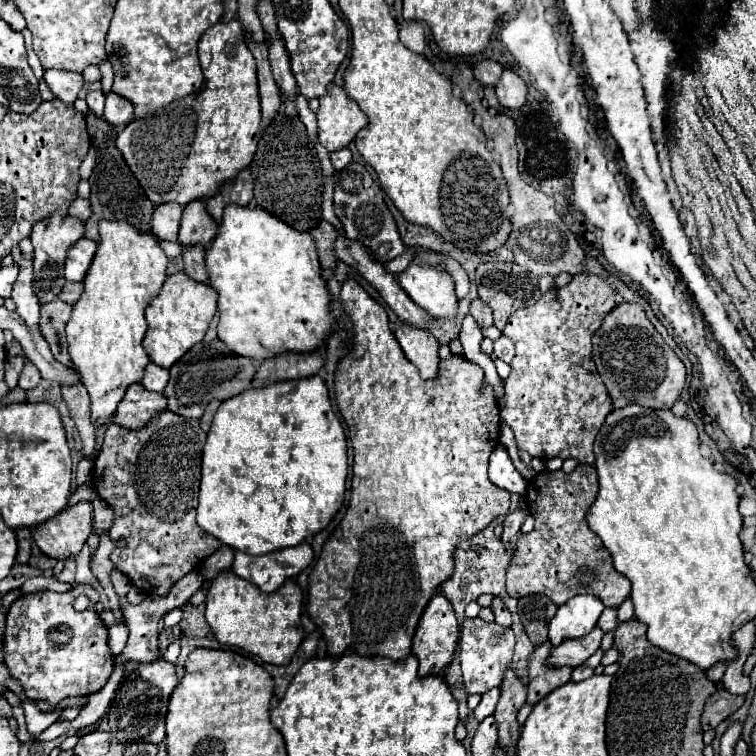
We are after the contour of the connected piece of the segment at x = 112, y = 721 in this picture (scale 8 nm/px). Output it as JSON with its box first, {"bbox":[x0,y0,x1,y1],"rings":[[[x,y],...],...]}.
{"bbox":[107,658,179,744],"rings":[[[163,658],[153,664],[139,664],[137,674],[129,674],[115,694],[115,700],[107,712],[111,734],[117,742],[151,742],[161,744],[165,740],[165,716],[171,692],[179,684],[177,670]]]}

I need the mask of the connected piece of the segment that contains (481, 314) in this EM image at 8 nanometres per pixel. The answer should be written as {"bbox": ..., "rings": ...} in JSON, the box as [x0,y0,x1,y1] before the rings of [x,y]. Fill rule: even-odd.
{"bbox":[469,298,493,326],"rings":[[[475,298],[475,300],[471,302],[469,312],[471,312],[471,316],[477,320],[479,326],[491,326],[491,324],[493,324],[493,312],[491,312],[491,308],[489,308],[485,302],[481,302],[479,298]]]}

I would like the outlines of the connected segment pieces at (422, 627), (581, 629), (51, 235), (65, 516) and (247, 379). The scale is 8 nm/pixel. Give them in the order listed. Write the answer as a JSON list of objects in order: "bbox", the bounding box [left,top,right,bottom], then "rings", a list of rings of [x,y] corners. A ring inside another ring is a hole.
[{"bbox":[413,594,459,678],"rings":[[[435,594],[421,616],[419,628],[413,638],[413,654],[419,660],[419,676],[421,678],[443,676],[445,668],[451,664],[451,658],[455,654],[457,640],[459,640],[459,622],[455,618],[455,610],[443,594]]]},{"bbox":[549,596,605,646],"rings":[[[575,596],[563,606],[559,606],[557,614],[549,622],[549,642],[553,646],[559,646],[565,640],[581,638],[589,634],[601,612],[605,610],[603,602],[593,596]]]},{"bbox":[31,214,85,302],"rings":[[[53,214],[51,218],[37,222],[33,226],[31,232],[31,240],[33,240],[33,248],[35,248],[35,294],[39,298],[39,302],[51,302],[57,298],[59,290],[65,284],[65,258],[67,258],[67,250],[85,236],[85,220],[73,218],[73,216],[59,216]]]},{"bbox":[33,502,93,558],"rings":[[[77,502],[67,506],[57,516],[45,520],[33,528],[33,540],[49,558],[77,556],[87,536],[93,530],[93,506],[91,502]]]},{"bbox":[163,354,259,418],"rings":[[[227,354],[223,358],[215,358],[215,360],[193,360],[193,362],[177,362],[173,364],[171,378],[167,384],[167,390],[163,394],[167,394],[169,400],[169,410],[175,414],[181,414],[185,418],[201,418],[207,404],[211,400],[227,400],[233,398],[237,394],[241,394],[243,390],[247,390],[251,386],[251,380],[255,376],[259,368],[259,362],[251,360],[251,358],[243,358],[243,356],[235,356],[235,354]]]}]

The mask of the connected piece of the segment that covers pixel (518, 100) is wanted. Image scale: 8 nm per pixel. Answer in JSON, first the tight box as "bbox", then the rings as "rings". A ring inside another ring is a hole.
{"bbox":[495,68,527,110],"rings":[[[509,68],[503,70],[503,74],[501,74],[501,78],[499,78],[497,86],[495,86],[495,92],[497,92],[499,102],[505,108],[511,108],[511,110],[519,110],[527,100],[525,82]]]}

